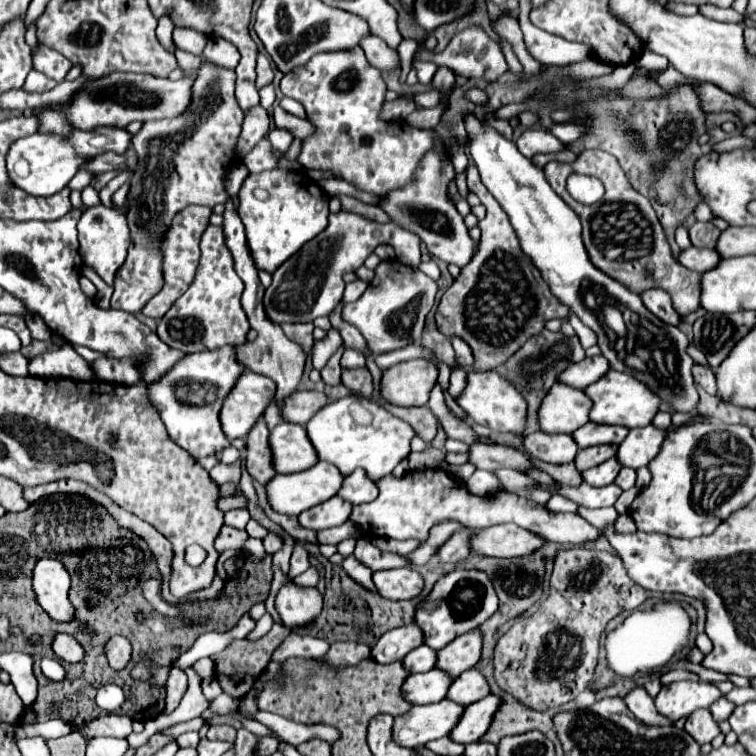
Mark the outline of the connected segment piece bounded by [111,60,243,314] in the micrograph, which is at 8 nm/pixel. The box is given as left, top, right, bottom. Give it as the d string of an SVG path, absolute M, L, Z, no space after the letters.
M203 60L193 82L189 108L177 118L149 120L133 136L139 162L127 196L131 246L125 264L115 276L115 292L111 296L113 308L135 314L159 292L161 254L157 252L157 240L161 240L161 232L169 228L173 216L181 208L189 204L213 208L227 200L223 180L235 156L235 144L243 124L243 112L237 108L233 90L235 72Z

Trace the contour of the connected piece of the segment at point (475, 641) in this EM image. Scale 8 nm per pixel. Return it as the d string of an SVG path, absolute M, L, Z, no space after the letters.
M479 628L457 636L453 642L449 642L445 648L437 652L437 668L451 672L453 678L473 668L481 658L481 644L483 644L481 636L483 634Z

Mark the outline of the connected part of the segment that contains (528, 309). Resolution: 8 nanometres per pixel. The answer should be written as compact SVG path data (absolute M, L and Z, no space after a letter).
M475 164L467 168L467 184L487 208L487 216L477 224L481 230L477 252L443 294L435 312L435 324L447 338L457 336L469 344L475 358L471 366L473 372L489 372L505 364L527 338L537 336L547 320L565 318L571 310L553 296L549 284L543 282L539 270L521 250L517 234L509 224L509 216L505 216L497 200L485 192Z

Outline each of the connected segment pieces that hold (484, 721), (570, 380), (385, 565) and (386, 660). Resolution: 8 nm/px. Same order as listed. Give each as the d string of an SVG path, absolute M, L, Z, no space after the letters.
M489 694L483 700L469 704L465 708L465 716L461 716L461 724L457 724L457 728L453 728L449 736L461 744L477 742L489 730L499 706L501 698L495 694Z
M593 356L593 358L585 358L573 366L567 368L567 372L561 372L561 380L565 384L573 384L575 388L587 388L589 384L597 382L599 378L605 376L605 372L609 372L611 364L605 356Z
M359 538L359 540L357 540L355 558L357 558L361 564L365 564L367 568L371 568L373 572L409 566L407 556L393 554L393 552L381 552L377 546L373 546L371 542L367 542L365 538Z
M417 624L393 628L381 636L381 640L371 650L371 658L379 664L391 664L397 660L403 660L405 654L409 654L413 648L423 644L423 632Z

